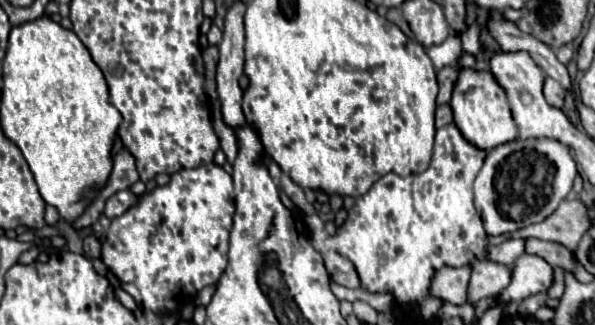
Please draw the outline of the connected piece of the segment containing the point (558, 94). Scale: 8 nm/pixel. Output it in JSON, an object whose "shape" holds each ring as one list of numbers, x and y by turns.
{"shape":[[546,78,544,82,544,96,550,106,556,106,556,108,564,106,564,88,552,78]]}

